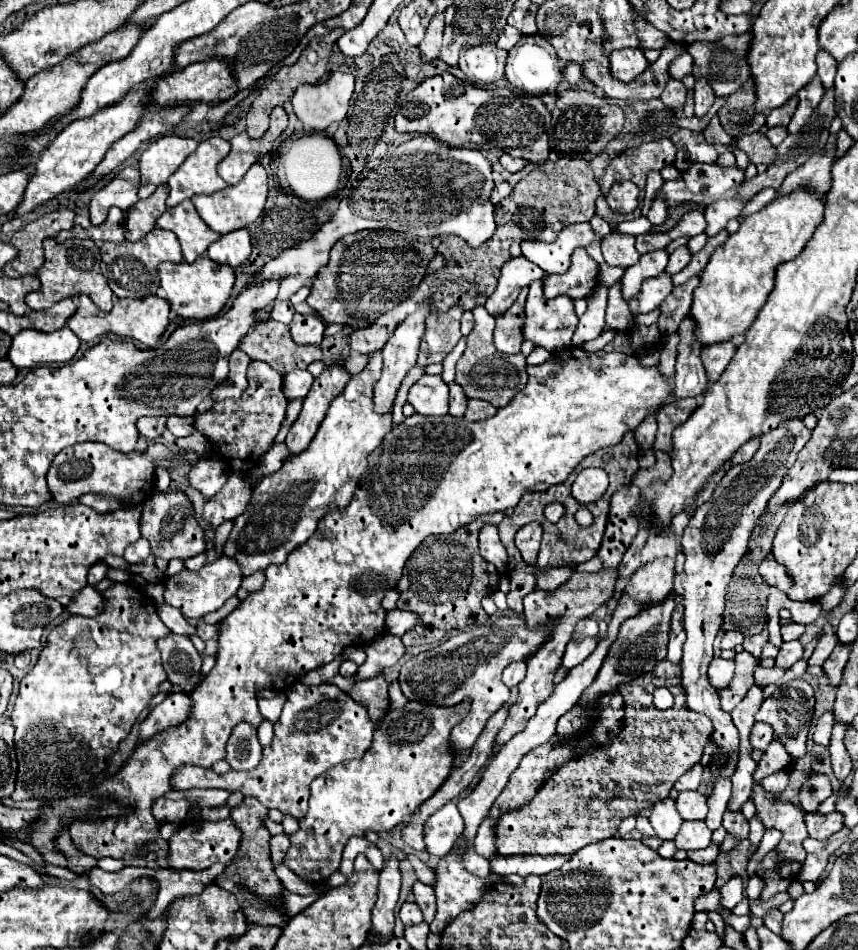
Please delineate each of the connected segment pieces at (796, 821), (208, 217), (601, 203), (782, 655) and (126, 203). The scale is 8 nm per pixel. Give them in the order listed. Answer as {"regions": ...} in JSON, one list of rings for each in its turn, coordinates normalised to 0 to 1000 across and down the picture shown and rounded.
{"regions":[[[[879,826],[874,841],[881,847],[881,860],[888,864],[888,868],[893,873],[907,873],[911,877],[909,887],[881,913],[881,921],[890,927],[890,936],[888,936],[886,946],[893,948],[900,942],[904,942],[907,938],[916,938],[921,934],[921,929],[928,925],[928,921],[930,921],[930,917],[939,904],[939,896],[935,892],[935,885],[942,881],[942,877],[939,877],[939,868],[937,868],[937,856],[928,845],[916,843],[911,839],[904,839],[900,835],[893,835],[888,831],[888,826]]],[[[298,172],[291,176],[291,180],[284,184],[284,188],[277,195],[263,197],[261,201],[254,201],[247,205],[228,205],[224,214],[231,226],[240,233],[240,237],[261,247],[261,245],[268,245],[268,243],[275,243],[275,241],[282,241],[296,235],[308,222],[310,207],[312,207],[312,186],[310,186],[308,176]]],[[[697,207],[697,209],[695,209],[695,224],[697,224],[702,231],[706,231],[706,233],[718,233],[718,235],[723,235],[723,233],[737,233],[737,231],[741,231],[741,228],[748,226],[746,222],[748,222],[748,209],[746,209],[746,207],[744,207],[744,220],[741,220],[739,224],[732,224],[732,226],[713,222],[713,220],[709,218],[709,214],[706,214],[704,207]]],[[[921,675],[921,677],[911,677],[909,681],[909,687],[904,692],[904,702],[911,702],[911,704],[921,704],[932,692],[935,692],[937,683],[932,679],[932,675]]],[[[145,176],[124,197],[112,201],[105,212],[107,237],[121,235],[128,218],[138,218],[142,222],[154,220],[154,216],[159,216],[161,212],[161,195],[163,195],[163,180],[156,176]]]]}

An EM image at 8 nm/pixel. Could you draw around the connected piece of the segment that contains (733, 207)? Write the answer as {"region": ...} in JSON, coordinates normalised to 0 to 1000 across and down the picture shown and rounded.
{"region":[[[837,207],[832,214],[828,214],[821,222],[821,228],[823,228],[823,247],[825,249],[832,249],[839,241],[846,239],[848,231],[855,231],[855,228],[862,228],[862,222],[869,214],[867,212],[860,212],[860,209],[853,209],[853,207]]]}

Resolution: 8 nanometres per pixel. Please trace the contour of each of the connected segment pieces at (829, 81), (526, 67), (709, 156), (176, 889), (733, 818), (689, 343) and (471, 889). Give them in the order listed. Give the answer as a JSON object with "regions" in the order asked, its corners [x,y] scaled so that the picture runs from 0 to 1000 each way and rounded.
{"regions":[[[[956,52],[956,54],[951,56],[951,66],[953,66],[953,81],[958,83],[960,92],[963,92],[963,94],[965,94],[965,92],[970,92],[970,89],[972,89],[974,71],[977,71],[974,62],[972,62],[965,54]]],[[[629,35],[622,37],[608,37],[608,41],[599,47],[597,54],[592,54],[592,64],[590,64],[590,83],[594,85],[597,92],[604,96],[611,96],[615,100],[634,100],[634,98],[646,98],[650,87],[655,85],[653,77],[653,62],[648,60],[648,54]]],[[[790,136],[783,142],[783,151],[790,155],[786,176],[795,182],[809,172],[832,172],[834,165],[837,165],[832,153],[825,153],[821,148],[818,140],[809,140],[809,138],[802,138],[802,136]]],[[[248,909],[245,914],[237,916],[234,919],[212,916],[207,919],[200,919],[200,915],[184,915],[182,917],[182,927],[186,932],[184,936],[184,946],[177,953],[172,965],[184,965],[191,959],[191,953],[200,951],[207,944],[214,942],[233,942],[235,936],[261,917],[261,911]]],[[[846,854],[844,856],[844,864],[841,864],[846,877],[855,879],[860,885],[869,883],[872,881],[872,866],[867,862],[865,856],[853,856],[853,854]]],[[[802,332],[790,344],[793,361],[790,361],[790,376],[788,376],[788,395],[786,395],[786,418],[814,418],[821,414],[825,405],[825,397],[821,393],[821,384],[816,384],[816,367],[821,363],[811,363],[807,355],[811,351],[811,342],[802,338]]],[[[541,894],[524,896],[517,904],[513,904],[508,917],[508,967],[501,972],[503,982],[513,982],[531,963],[543,957],[550,957],[555,948],[564,942],[566,925],[557,925],[545,919],[538,911]]]]}

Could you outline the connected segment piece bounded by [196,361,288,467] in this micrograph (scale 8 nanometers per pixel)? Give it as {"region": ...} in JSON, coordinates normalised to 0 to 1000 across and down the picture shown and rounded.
{"region":[[[294,380],[289,384],[289,409],[280,422],[252,422],[242,433],[228,437],[228,452],[247,464],[254,473],[252,479],[266,481],[266,485],[291,489],[298,487],[319,466],[326,445],[333,435],[336,420],[329,414],[329,395],[315,388],[305,380]]]}

